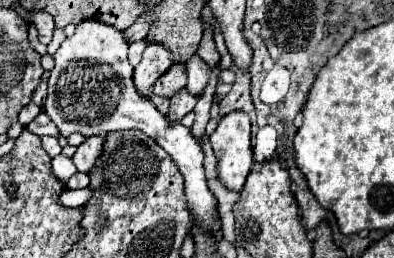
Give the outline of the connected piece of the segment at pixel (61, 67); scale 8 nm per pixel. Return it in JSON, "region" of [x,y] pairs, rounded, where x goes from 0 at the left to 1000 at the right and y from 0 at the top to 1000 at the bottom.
{"region":[[[239,74],[198,89],[193,128],[162,151],[152,190],[137,205],[142,252],[127,275],[122,306],[122,376],[112,399],[117,446],[142,477],[147,508],[162,531],[178,516],[269,523],[279,508],[315,500],[355,500],[360,516],[381,523],[442,616],[457,671],[467,678],[477,818],[492,864],[533,895],[548,926],[563,926],[553,787],[528,733],[518,671],[518,593],[508,578],[508,554],[462,477],[426,484],[421,453],[401,438],[386,391],[350,368],[335,322],[335,252],[325,244],[320,205],[325,174],[310,120]]]}

